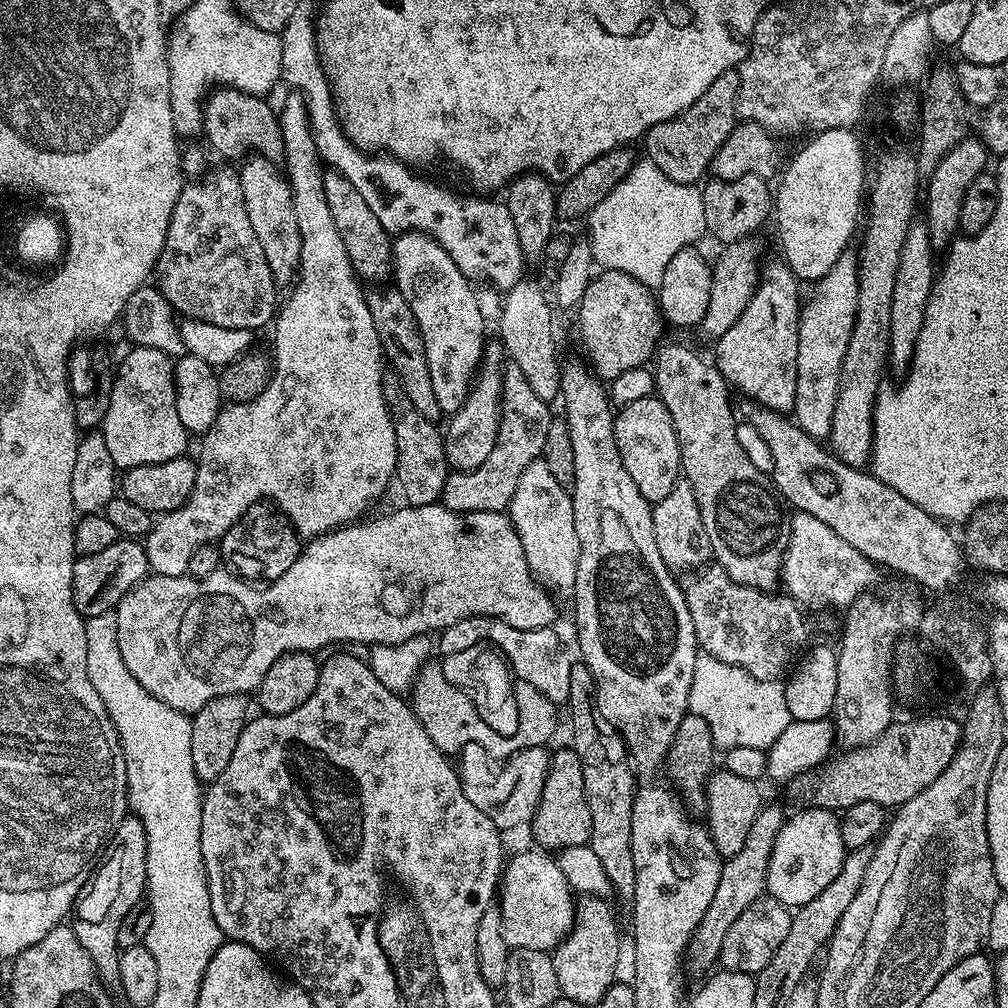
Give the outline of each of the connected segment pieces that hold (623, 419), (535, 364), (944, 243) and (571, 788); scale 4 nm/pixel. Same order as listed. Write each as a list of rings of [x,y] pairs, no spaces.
[[[653,394],[646,398],[638,398],[638,402],[623,405],[614,416],[614,442],[618,442],[618,454],[622,458],[622,466],[630,478],[634,478],[634,486],[646,498],[649,504],[662,502],[670,490],[674,490],[677,480],[681,479],[680,447],[674,434],[674,422],[670,410]]]
[[[521,278],[515,286],[509,289],[504,296],[504,313],[500,316],[499,339],[504,345],[507,359],[521,368],[522,374],[526,374],[526,382],[534,389],[538,398],[552,402],[560,396],[560,373],[562,371],[562,360],[556,357],[556,336],[552,333],[552,312],[550,300],[544,297],[544,292],[528,278]]]
[[[965,138],[958,142],[958,146],[954,146],[954,150],[950,150],[950,154],[946,154],[946,158],[942,158],[942,162],[938,162],[938,166],[934,166],[934,174],[927,177],[926,191],[922,196],[922,216],[924,212],[923,219],[928,225],[933,249],[947,249],[957,239],[966,186],[970,186],[970,182],[974,182],[974,178],[978,178],[978,174],[989,167],[988,160],[990,153],[979,138]]]
[[[564,746],[550,756],[546,786],[535,816],[530,821],[532,836],[544,850],[561,850],[588,844],[590,838],[590,806],[586,802],[586,781],[582,778],[582,762],[571,746]]]

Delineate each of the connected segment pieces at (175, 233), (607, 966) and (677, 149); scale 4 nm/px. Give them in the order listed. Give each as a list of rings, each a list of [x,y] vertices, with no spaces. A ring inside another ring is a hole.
[[[235,167],[211,168],[180,189],[166,242],[154,269],[154,284],[181,317],[251,333],[255,328],[264,328],[267,324],[269,327],[273,323],[278,308],[278,288],[270,274],[266,254],[262,254],[258,234],[254,234],[254,226],[250,226],[239,171]]]
[[[581,895],[575,901],[576,916],[573,918],[572,931],[551,953],[561,996],[582,1002],[585,1006],[599,1005],[606,990],[610,990],[610,986],[618,980],[616,967],[620,964],[620,936],[616,933],[616,916],[606,903],[599,896]]]
[[[729,70],[718,74],[706,94],[702,94],[702,98],[694,102],[694,106],[690,106],[685,112],[679,112],[666,122],[658,122],[649,132],[644,133],[642,145],[648,151],[645,152],[647,159],[652,160],[654,166],[658,166],[662,174],[666,174],[666,178],[683,184],[696,184],[699,176],[711,169],[714,154],[718,154],[722,142],[730,138],[738,123],[736,99],[739,89],[739,71]]]

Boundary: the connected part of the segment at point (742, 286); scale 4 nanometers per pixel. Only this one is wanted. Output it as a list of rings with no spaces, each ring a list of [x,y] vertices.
[[[749,234],[733,244],[724,244],[720,257],[714,260],[710,306],[706,310],[702,325],[702,331],[709,336],[709,341],[719,340],[722,334],[726,334],[726,330],[730,330],[730,326],[734,326],[734,322],[738,322],[750,298],[756,293],[756,287],[762,279],[762,261],[765,259],[764,244],[757,236]]]

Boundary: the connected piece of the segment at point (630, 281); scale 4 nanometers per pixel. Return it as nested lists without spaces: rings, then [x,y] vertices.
[[[600,270],[589,280],[578,305],[580,312],[580,340],[588,351],[587,363],[601,381],[611,382],[622,374],[622,370],[634,370],[645,367],[653,359],[654,353],[661,343],[660,324],[662,313],[653,289],[646,287],[638,278],[622,270]]]

